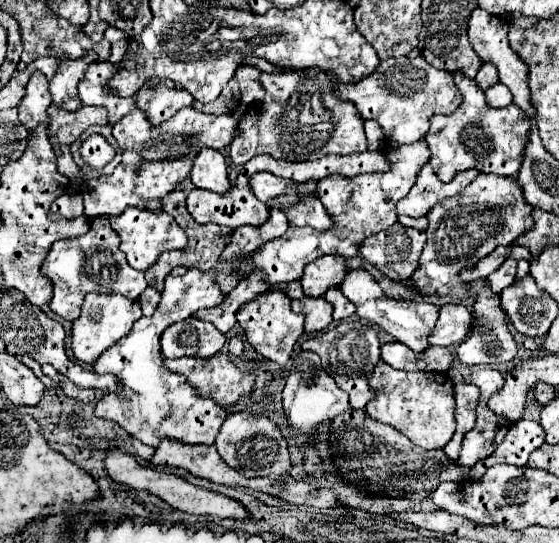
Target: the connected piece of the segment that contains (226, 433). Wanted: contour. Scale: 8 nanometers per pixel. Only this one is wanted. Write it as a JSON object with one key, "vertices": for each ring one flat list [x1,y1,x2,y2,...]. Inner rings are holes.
{"vertices":[[241,411,241,413,227,415,215,439,215,447,227,465,231,465,235,471,243,473,249,479,263,477,263,475,283,475,291,469,285,437,269,417,259,413]]}

